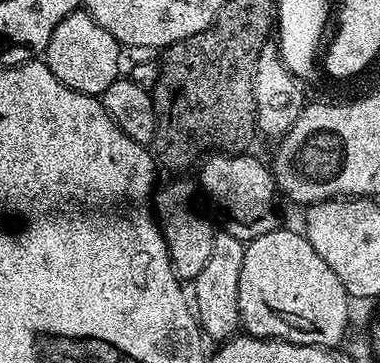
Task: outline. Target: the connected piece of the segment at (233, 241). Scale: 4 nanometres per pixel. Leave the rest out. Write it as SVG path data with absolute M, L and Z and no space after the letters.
M220 229L214 237L214 249L210 249L210 257L202 273L190 287L190 299L194 304L194 314L199 322L200 330L209 340L223 341L233 338L241 330L240 310L238 309L238 277L242 273L242 257L245 240L230 237Z

